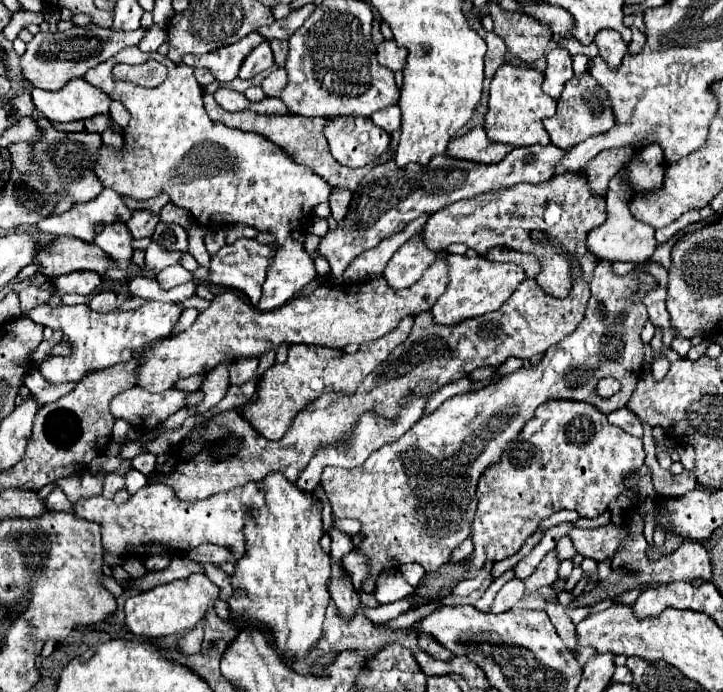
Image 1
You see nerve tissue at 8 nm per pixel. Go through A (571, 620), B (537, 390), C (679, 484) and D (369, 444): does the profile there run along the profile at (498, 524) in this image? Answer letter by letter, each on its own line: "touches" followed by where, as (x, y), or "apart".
A: apart
B: touches (515, 439)
C: touches (643, 450)
D: apart

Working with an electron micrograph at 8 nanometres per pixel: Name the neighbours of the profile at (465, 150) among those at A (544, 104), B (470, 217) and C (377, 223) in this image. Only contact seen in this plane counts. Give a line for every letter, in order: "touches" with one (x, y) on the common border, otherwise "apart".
A: touches (495, 141)
B: apart
C: touches (478, 162)

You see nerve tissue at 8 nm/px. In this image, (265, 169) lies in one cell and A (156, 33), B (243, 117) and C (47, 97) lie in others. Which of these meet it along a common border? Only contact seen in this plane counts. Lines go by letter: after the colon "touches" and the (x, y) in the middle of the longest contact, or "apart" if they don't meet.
A: touches (144, 50)
B: touches (268, 141)
C: touches (97, 88)

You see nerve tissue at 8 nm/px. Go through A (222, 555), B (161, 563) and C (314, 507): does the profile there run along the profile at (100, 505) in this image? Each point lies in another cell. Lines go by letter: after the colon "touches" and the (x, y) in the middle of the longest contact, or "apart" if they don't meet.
A: touches (214, 544)
B: touches (157, 553)
C: touches (249, 517)

